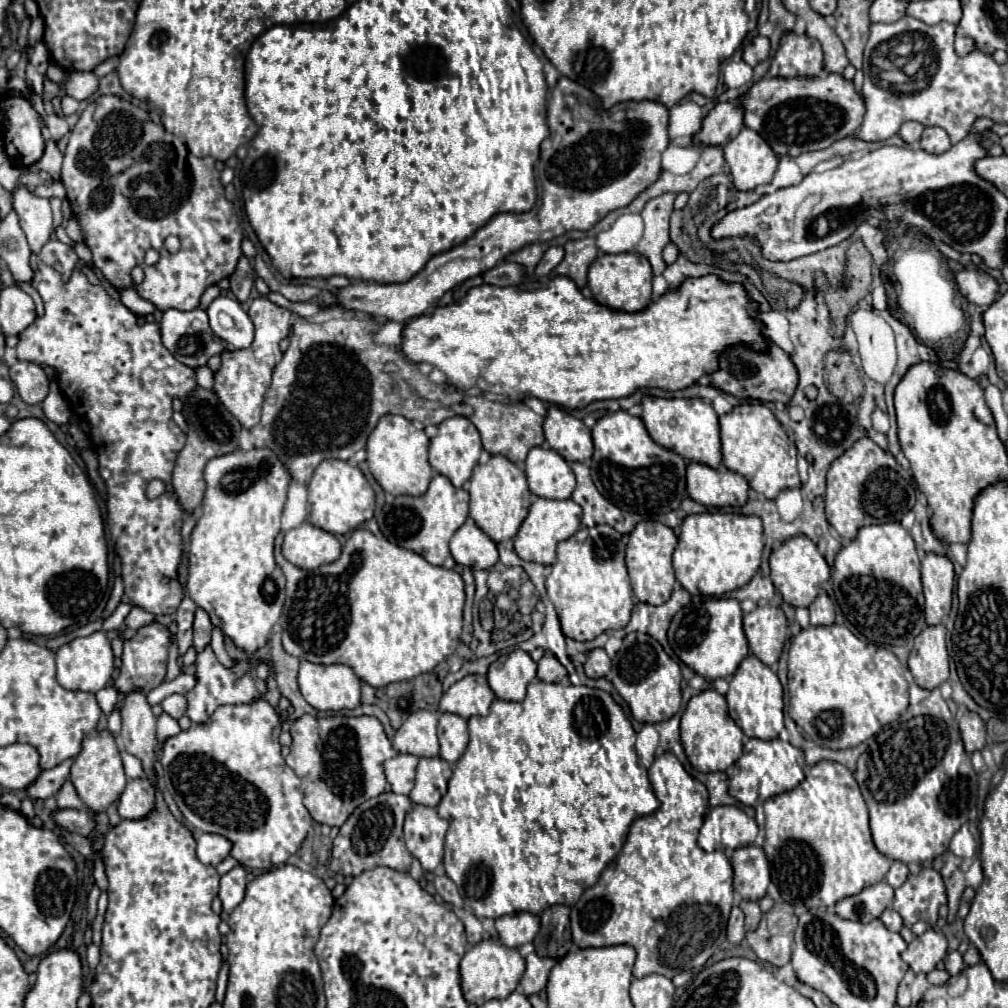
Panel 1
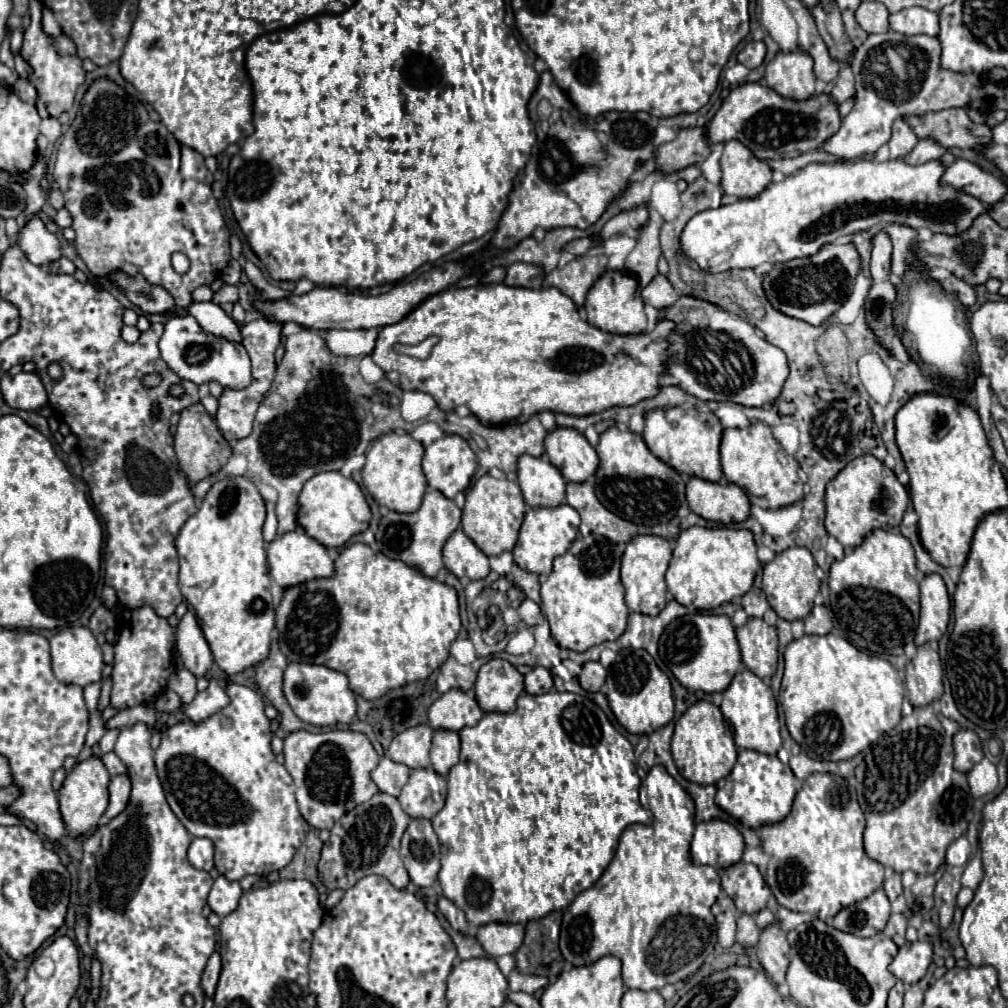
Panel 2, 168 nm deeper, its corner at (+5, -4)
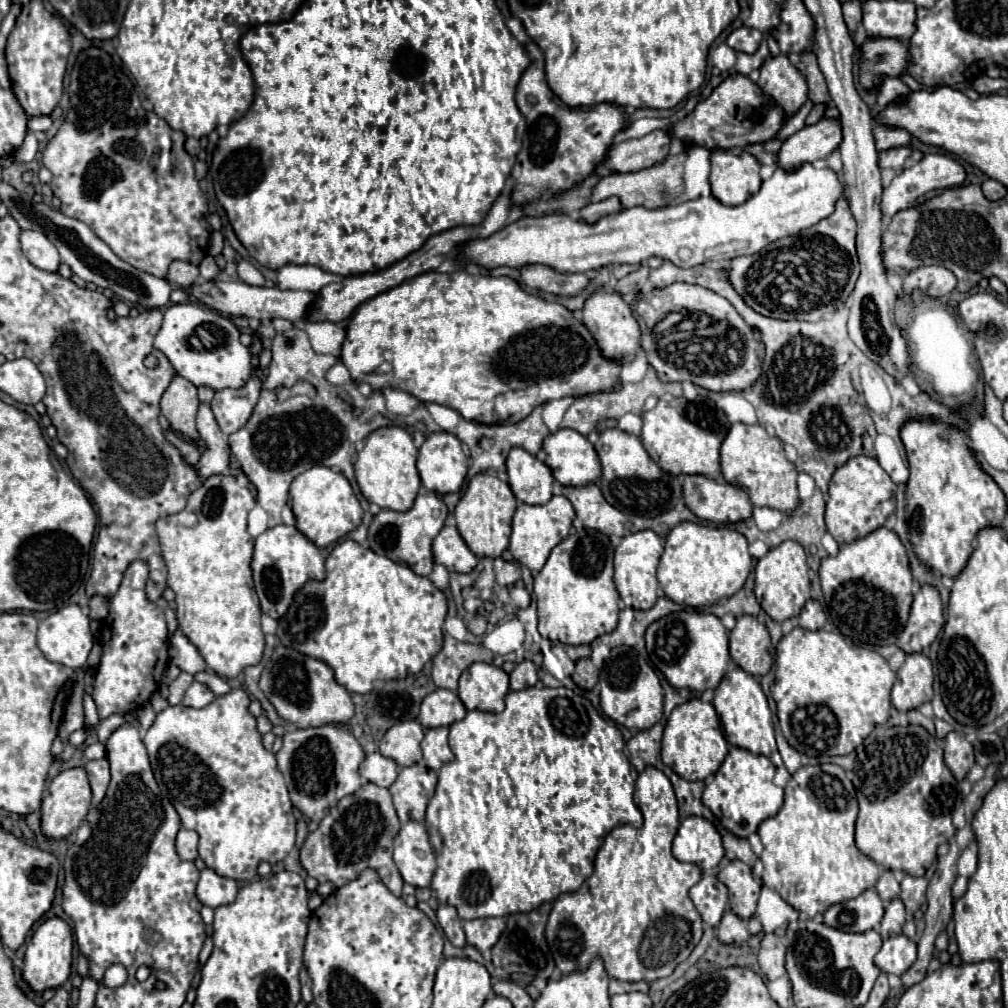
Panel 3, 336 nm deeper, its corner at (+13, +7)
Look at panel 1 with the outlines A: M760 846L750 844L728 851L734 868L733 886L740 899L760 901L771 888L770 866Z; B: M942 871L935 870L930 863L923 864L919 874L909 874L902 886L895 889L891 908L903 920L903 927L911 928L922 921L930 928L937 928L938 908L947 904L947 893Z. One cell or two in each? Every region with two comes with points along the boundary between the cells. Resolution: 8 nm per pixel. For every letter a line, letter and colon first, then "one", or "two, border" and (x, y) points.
A: one
B: one

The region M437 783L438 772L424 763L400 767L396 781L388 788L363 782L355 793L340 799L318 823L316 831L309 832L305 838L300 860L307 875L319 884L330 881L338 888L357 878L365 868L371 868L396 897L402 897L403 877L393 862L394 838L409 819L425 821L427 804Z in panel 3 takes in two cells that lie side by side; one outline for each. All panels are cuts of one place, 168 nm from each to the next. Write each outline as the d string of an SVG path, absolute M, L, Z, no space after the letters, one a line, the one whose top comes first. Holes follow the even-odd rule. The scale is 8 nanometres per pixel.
M420 763L400 767L396 781L388 787L400 823L409 819L424 822L429 800L438 783L438 772Z
M363 782L355 793L343 797L329 810L316 831L309 832L300 848L300 860L307 875L319 884L331 882L336 888L357 878L365 868L379 874L385 886L402 897L403 877L393 862L394 838L402 823L397 816L388 788L371 782Z

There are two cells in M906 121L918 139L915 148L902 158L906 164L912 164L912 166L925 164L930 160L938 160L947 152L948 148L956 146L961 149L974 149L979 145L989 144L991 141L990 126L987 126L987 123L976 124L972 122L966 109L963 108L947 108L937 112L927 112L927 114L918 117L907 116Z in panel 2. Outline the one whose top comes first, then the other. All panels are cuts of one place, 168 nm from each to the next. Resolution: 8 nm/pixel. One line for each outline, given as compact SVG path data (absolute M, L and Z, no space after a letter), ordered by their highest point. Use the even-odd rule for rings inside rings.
M947 108L923 116L907 116L917 139L932 138L944 148L974 149L991 141L990 126L970 120L966 109Z
M932 138L918 139L915 148L902 159L906 164L912 164L912 166L915 166L925 164L925 162L929 162L930 160L938 160L946 152L946 148L937 144Z

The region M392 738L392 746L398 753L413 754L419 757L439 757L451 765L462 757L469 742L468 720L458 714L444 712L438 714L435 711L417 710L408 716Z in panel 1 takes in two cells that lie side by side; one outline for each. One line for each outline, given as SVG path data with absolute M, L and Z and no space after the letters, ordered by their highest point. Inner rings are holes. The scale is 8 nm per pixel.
M424 709L412 712L407 720L395 729L392 746L398 753L427 758L439 757L438 722L438 712Z
M439 714L437 735L440 743L439 758L451 765L462 757L469 742L468 720L458 714Z

